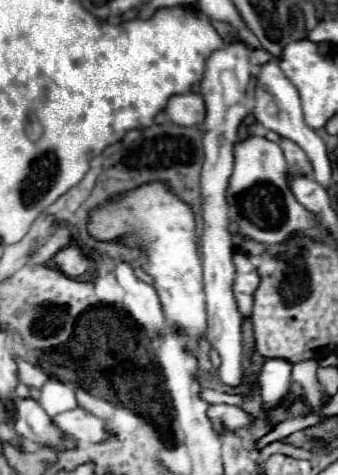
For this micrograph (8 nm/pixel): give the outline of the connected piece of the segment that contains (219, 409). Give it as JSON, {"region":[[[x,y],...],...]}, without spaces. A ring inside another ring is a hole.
{"region":[[[210,405],[206,413],[218,435],[224,435],[230,429],[234,431],[234,429],[240,429],[252,423],[252,417],[234,405]]]}

